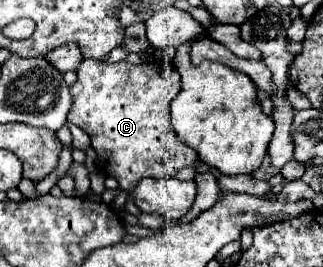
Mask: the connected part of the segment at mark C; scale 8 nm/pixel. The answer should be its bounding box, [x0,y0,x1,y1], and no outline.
[68,60,196,192]

